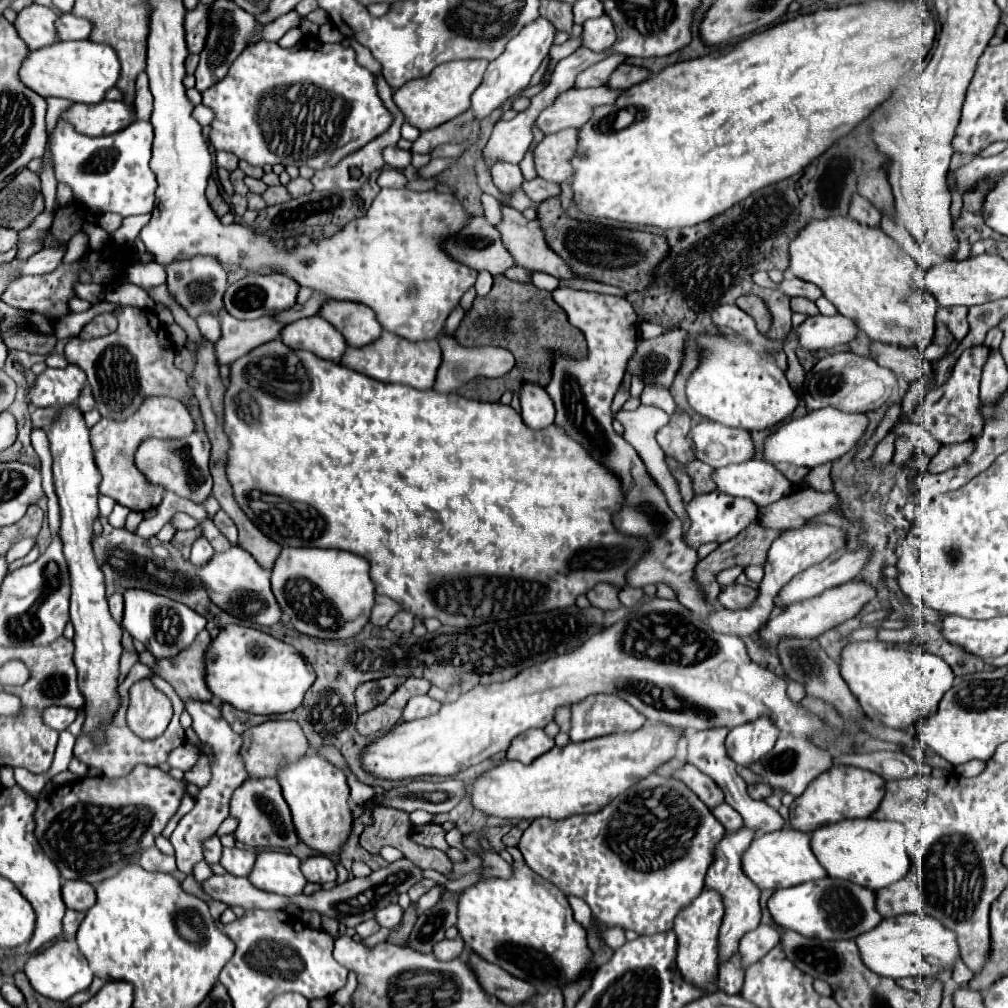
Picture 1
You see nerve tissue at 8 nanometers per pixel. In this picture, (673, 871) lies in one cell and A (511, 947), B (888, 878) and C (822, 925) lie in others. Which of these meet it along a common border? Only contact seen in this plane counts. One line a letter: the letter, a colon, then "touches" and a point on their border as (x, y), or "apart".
A: touches (538, 874)
B: apart
C: apart

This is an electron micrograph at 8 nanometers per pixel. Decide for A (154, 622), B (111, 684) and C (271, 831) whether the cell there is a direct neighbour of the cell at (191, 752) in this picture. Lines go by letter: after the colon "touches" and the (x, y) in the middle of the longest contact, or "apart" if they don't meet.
A: apart
B: apart
C: apart

